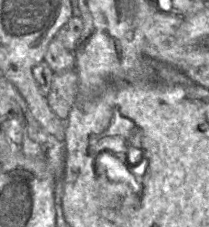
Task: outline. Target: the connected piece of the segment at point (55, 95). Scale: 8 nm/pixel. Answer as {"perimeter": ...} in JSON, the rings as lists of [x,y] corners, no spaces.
{"perimeter":[[[74,69],[54,73],[52,85],[47,94],[48,103],[56,115],[67,120],[75,102],[78,89],[78,74]]]}

